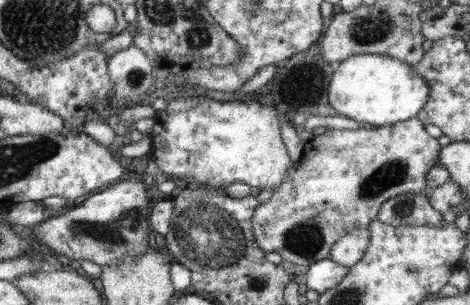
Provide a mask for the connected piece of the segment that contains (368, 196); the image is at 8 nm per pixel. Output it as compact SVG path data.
M419 116L373 129L332 129L314 135L304 145L301 160L293 169L293 175L273 191L272 197L256 208L252 229L256 242L266 253L278 253L288 263L313 265L329 258L337 241L354 229L369 225L380 213L381 206L402 193L422 193L429 196L433 187L427 182L428 171L435 167L435 149L442 149L438 139L425 130Z

